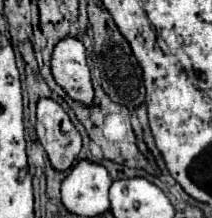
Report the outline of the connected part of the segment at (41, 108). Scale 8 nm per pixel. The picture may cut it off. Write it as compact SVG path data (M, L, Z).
M49 97L37 101L37 137L57 171L67 171L81 151L81 135L65 109Z

